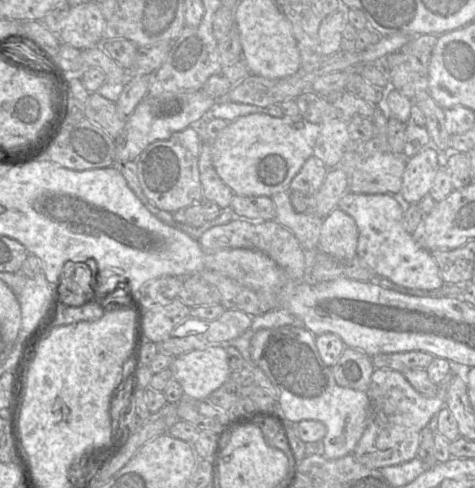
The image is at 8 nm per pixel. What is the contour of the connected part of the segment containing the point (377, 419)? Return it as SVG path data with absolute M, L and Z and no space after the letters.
M375 368L368 389L368 416L365 430L358 441L353 456L370 469L401 464L417 456L419 436L430 419L445 405L445 383L438 385L438 394L426 397L417 392L403 373L392 369Z

